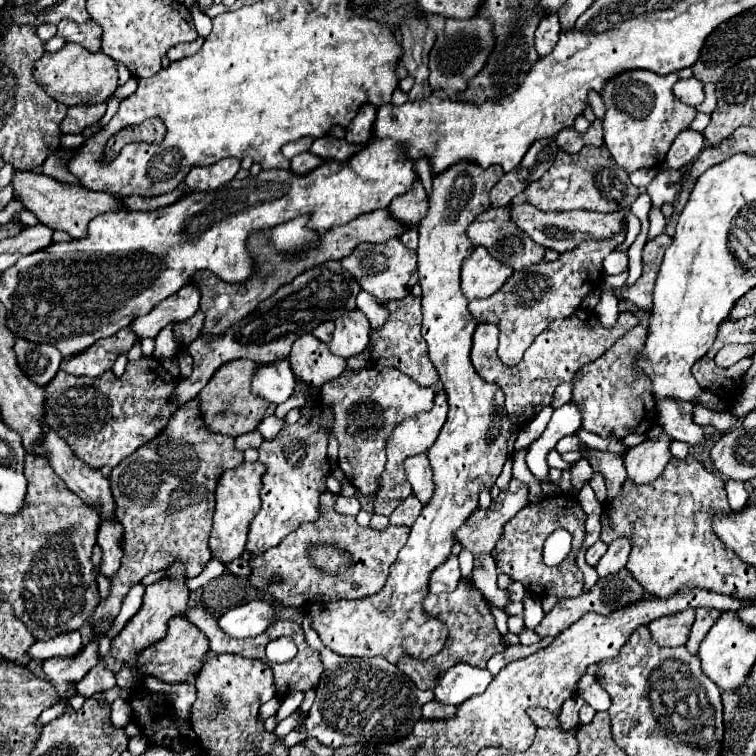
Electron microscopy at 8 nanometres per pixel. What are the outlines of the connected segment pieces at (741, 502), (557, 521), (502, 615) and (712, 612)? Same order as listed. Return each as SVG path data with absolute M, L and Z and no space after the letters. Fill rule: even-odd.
M727 480L727 482L725 482L725 490L727 490L729 506L733 508L733 512L743 510L745 504L747 504L747 488L745 488L745 484L739 484L739 482L731 482L731 480Z
M559 494L559 496L545 496L537 504L527 504L521 508L505 526L503 534L495 546L495 560L501 572L511 576L513 580L521 582L531 596L545 598L545 596L557 596L557 598L575 598L583 592L583 572L579 570L575 556L583 546L585 540L585 520L587 514L583 512L579 500L575 494ZM557 528L565 528L573 536L573 548L571 554L561 562L561 566L549 568L543 562L543 542L549 534L553 534Z
M485 598L485 601L489 606L491 606L491 611L492 614L494 615L495 618L495 624L497 626L497 629L499 632L501 632L502 635L505 635L509 632L508 626L507 626L507 620L508 620L508 615L505 613L503 610L499 610L498 608L495 608L487 598Z
M697 608L697 616L695 616L695 624L691 628L689 640L687 640L687 650L697 654L701 640L705 638L705 634L709 632L709 628L721 618L721 612L715 608Z

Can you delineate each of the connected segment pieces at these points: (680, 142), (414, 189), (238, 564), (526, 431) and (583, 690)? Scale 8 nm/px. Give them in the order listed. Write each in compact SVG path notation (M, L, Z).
M691 128L679 132L661 168L685 168L689 162L693 162L699 156L703 146L705 146L703 132Z
M417 178L413 182L409 192L405 192L403 196L397 196L389 204L389 212L405 224L417 224L425 216L425 212L427 212L427 192L421 184L421 178Z
M241 556L239 560L233 560L231 564L227 564L225 566L229 572L233 572L233 574L237 574L237 576L249 576L249 564L247 564L247 556Z
M551 406L543 408L543 410L539 412L539 416L537 416L531 424L527 424L527 426L523 428L523 432L519 432L519 438L517 438L515 450L527 448L531 442L535 442L535 440L543 434L543 430L547 428L547 424L549 424L549 420L551 420L551 414L553 414L553 408L551 408Z
M583 674L579 678L579 690L577 694L583 696L583 700L587 704L591 704L595 710L607 710L611 706L611 698L609 694L599 686L599 682L595 680L595 676L589 676L589 674Z

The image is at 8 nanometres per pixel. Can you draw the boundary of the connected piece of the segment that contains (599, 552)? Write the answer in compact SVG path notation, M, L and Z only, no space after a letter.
M597 540L587 552L585 552L585 558L587 558L587 564L589 566L595 566L599 562L599 558L607 552L607 544L603 540Z

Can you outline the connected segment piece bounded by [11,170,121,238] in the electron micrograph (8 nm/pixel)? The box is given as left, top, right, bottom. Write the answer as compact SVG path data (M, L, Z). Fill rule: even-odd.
M35 170L33 172L15 172L11 184L15 188L15 196L25 204L27 210L31 210L39 218L39 222L43 222L51 230L63 230L71 238L85 238L91 218L95 218L103 212L117 210L121 206L121 200L117 200L109 192L93 192L83 186L61 184Z

